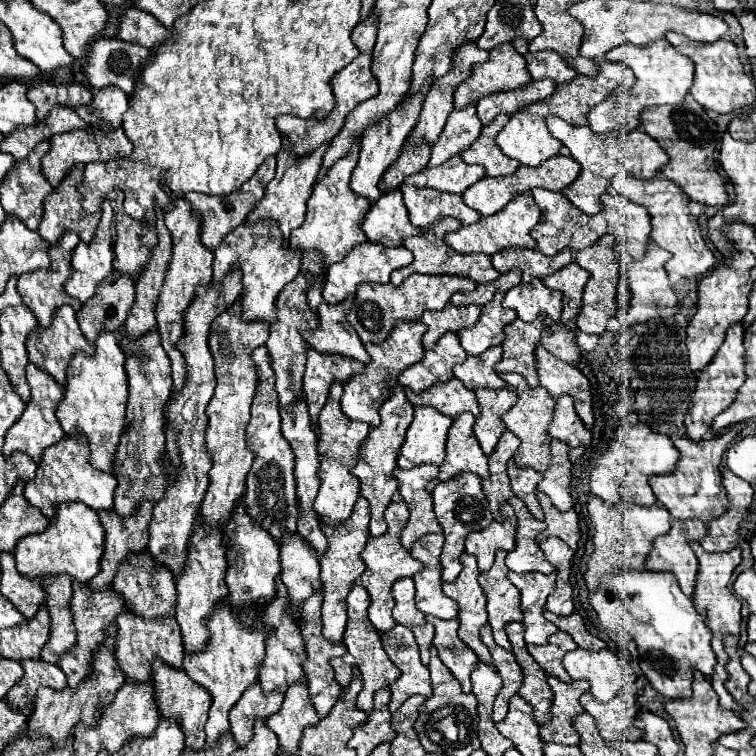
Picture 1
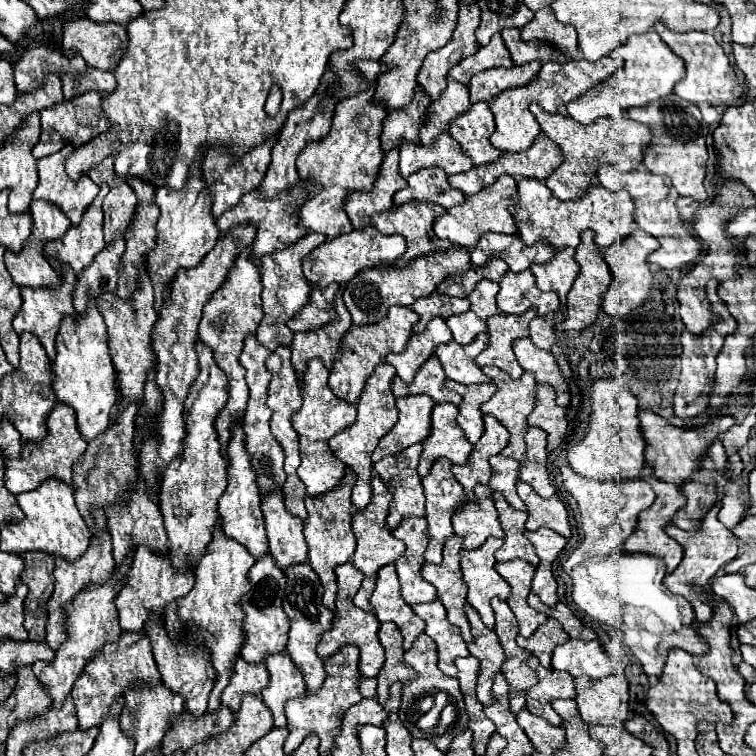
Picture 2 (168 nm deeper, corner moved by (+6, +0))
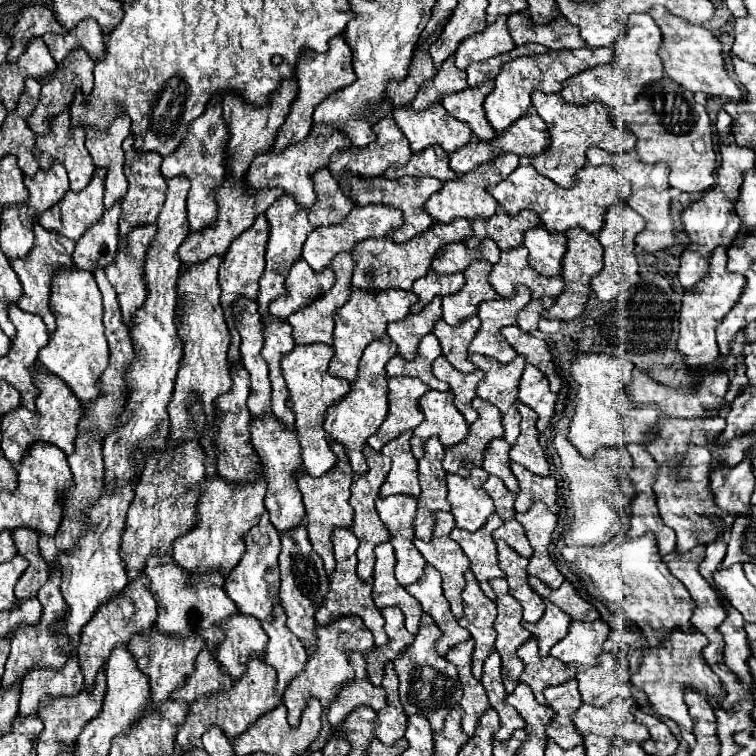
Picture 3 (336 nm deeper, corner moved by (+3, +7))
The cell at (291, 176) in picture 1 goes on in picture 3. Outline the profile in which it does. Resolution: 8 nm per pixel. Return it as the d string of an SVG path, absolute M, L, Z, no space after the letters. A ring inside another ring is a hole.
M334 36L328 42L328 52L326 54L316 54L314 52L306 52L300 60L298 60L298 72L296 72L296 80L298 80L298 96L290 106L290 112L286 116L286 122L282 124L282 128L278 130L278 138L274 142L274 152L284 152L288 146L302 142L310 128L312 128L312 114L316 110L318 104L322 104L330 94L334 94L336 90L348 86L350 82L354 82L354 70L352 70L352 52L348 48L348 44L344 42L344 36Z

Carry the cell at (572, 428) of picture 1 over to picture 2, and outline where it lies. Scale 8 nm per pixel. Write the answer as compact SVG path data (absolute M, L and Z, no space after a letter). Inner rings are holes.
M537 383L535 387L535 407L527 415L527 423L541 427L547 433L547 449L553 451L563 443L567 431L565 409L555 403L555 391L551 385Z

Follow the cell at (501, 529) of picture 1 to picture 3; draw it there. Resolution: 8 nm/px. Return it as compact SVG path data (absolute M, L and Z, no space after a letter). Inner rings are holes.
M466 464L470 470L468 478L448 474L448 500L452 506L452 514L456 520L456 526L468 532L476 532L490 520L490 516L496 512L494 502L490 500L488 492L484 492L482 484L488 480L488 472L474 464Z

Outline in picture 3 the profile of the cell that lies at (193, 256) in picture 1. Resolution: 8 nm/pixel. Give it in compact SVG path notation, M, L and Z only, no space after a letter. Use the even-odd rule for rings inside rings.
M214 96L214 100L210 100L210 104L206 106L206 112L200 118L196 118L194 124L190 124L188 136L184 138L182 146L178 146L178 152L164 158L164 162L162 162L164 180L170 180L174 176L186 176L190 180L190 192L188 192L188 200L186 200L190 234L210 228L218 220L216 188L220 188L224 182L224 146L228 140L228 130L222 120L220 104L222 104L222 98Z

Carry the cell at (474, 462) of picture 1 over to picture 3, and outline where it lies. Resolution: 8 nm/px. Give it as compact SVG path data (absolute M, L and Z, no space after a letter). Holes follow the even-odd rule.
M426 392L426 396L420 398L420 410L424 412L424 422L414 428L414 436L410 440L414 458L422 458L424 442L430 436L438 436L446 448L466 440L468 424L454 406L454 396L450 396L450 392Z

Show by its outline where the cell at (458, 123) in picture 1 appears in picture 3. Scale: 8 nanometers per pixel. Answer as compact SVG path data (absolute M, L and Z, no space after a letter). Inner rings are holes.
M450 56L442 64L442 68L436 72L434 80L430 80L428 84L422 84L422 88L418 90L418 96L414 98L414 102L410 106L416 112L422 112L422 110L426 110L426 106L442 102L444 96L454 94L454 92L462 92L464 88L468 88L466 72L458 70L454 66L454 56Z

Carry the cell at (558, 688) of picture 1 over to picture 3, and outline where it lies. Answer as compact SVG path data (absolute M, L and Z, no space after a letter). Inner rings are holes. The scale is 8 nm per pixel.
M534 638L518 648L518 656L524 662L524 672L520 676L520 682L528 684L532 688L536 700L544 706L548 706L546 698L544 698L544 690L548 686L558 686L558 684L564 684L566 680L576 678L574 666L564 664L558 658L552 658L552 656L540 658Z

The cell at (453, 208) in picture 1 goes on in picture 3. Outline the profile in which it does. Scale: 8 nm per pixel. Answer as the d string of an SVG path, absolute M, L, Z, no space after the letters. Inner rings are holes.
M438 146L426 148L418 154L412 154L410 162L404 168L388 168L384 172L384 178L400 180L402 176L432 176L442 182L450 182L450 180L456 180L458 176L450 170L448 160L450 156L442 148Z

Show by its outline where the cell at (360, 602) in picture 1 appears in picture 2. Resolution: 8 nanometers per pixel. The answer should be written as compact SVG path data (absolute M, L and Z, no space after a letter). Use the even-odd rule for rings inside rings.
M347 561L343 565L337 565L335 567L335 575L337 575L337 599L335 599L335 617L333 617L333 625L327 633L321 635L321 641L319 641L319 647L317 647L317 655L321 659L333 655L341 645L357 645L361 649L361 663L359 663L359 669L361 669L361 675L363 677L377 677L379 669L383 667L385 663L385 651L377 639L377 631L379 631L379 619L375 619L375 615L371 611L363 611L359 607L353 605L353 597L355 597L355 591L359 589L361 581L363 581L363 575L359 573L359 569Z

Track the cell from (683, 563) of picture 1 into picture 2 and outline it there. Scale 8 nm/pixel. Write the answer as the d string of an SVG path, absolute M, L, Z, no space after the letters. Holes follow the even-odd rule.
M647 475L645 481L653 487L653 491L655 491L655 501L653 501L653 505L651 505L649 509L645 509L645 511L639 513L635 533L627 539L625 549L627 549L629 553L649 553L649 555L661 557L661 559L665 561L665 565L667 565L667 573L671 573L673 567L677 567L677 565L681 563L681 559L683 559L683 547L679 547L679 543L677 543L675 539L671 539L671 537L663 531L663 527L665 527L667 523L671 523L673 513L675 513L679 507L683 507L683 495L679 493L679 489L677 489L673 483L667 483L667 481L663 481L663 479L655 477L655 475Z

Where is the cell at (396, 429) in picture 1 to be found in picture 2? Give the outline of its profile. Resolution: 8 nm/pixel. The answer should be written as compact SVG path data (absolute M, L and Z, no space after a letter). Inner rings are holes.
M381 361L375 371L371 373L371 377L367 379L363 393L357 401L357 419L353 425L349 425L347 429L339 431L337 435L333 435L329 439L329 449L335 453L337 459L341 459L345 465L349 465L357 477L355 485L353 485L353 505L355 509L363 509L369 499L371 499L371 475L373 475L373 461L371 461L371 453L375 451L379 439L395 425L397 419L397 411L395 411L395 397L391 393L391 381L395 377L395 369Z

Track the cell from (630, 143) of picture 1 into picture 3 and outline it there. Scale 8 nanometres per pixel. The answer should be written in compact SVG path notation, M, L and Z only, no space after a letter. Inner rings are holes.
M534 92L532 104L538 116L546 122L550 140L552 140L550 148L542 156L532 158L532 164L542 176L550 178L562 188L572 188L576 184L576 172L588 164L586 150L590 146L598 146L606 152L632 152L636 148L636 136L630 132L630 128L624 124L614 124L610 118L610 112L600 102L572 106L566 100L562 100L560 94Z

